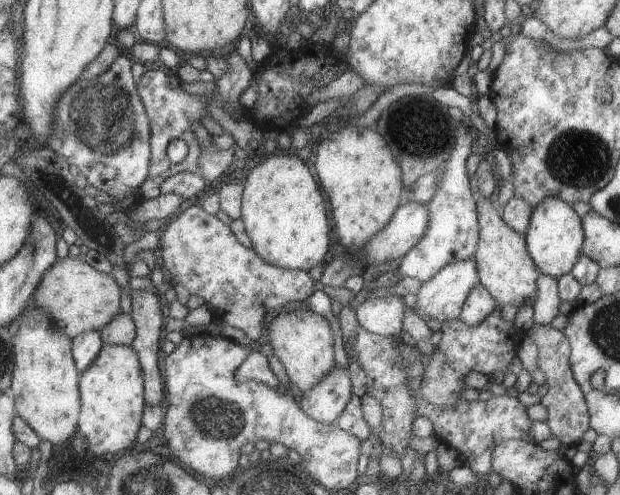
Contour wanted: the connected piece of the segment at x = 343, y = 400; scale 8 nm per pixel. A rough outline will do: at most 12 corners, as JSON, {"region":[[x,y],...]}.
{"region":[[335,363],[302,394],[305,414],[335,422],[354,395],[348,368]]}

